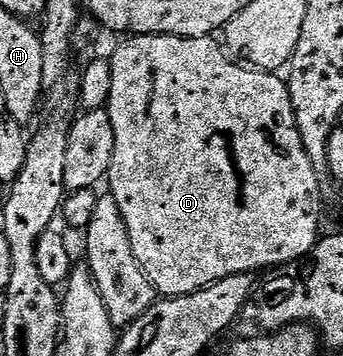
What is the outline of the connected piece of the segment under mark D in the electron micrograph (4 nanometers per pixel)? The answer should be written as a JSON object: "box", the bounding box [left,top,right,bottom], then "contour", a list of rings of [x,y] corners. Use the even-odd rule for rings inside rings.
{"box":[107,35,323,297],"contour":[[[130,35],[128,38],[122,39],[120,43],[118,43],[117,49],[115,50],[115,58],[109,61],[109,65],[111,66],[111,98],[107,105],[107,111],[111,118],[111,126],[115,130],[115,154],[111,158],[111,166],[109,167],[109,174],[107,177],[107,185],[109,184],[108,191],[115,198],[115,202],[119,202],[119,214],[123,214],[123,222],[127,222],[127,234],[131,238],[131,250],[135,250],[135,258],[139,262],[143,274],[150,282],[152,282],[153,288],[162,297],[186,296],[192,292],[197,292],[201,288],[206,288],[208,284],[219,282],[231,274],[243,274],[244,272],[258,274],[257,272],[263,271],[264,268],[273,268],[269,270],[280,269],[282,266],[289,264],[293,260],[301,260],[302,258],[308,257],[317,244],[319,233],[322,231],[320,228],[321,203],[323,203],[323,197],[319,190],[319,182],[315,178],[315,166],[311,162],[311,158],[307,158],[307,150],[303,150],[303,138],[299,138],[299,126],[295,122],[295,110],[291,106],[288,83],[286,83],[282,77],[280,80],[280,75],[254,70],[252,67],[246,66],[244,63],[230,58],[227,55],[226,49],[222,47],[218,41],[217,45],[215,41],[216,39],[214,39],[213,36],[191,38],[190,36]]]}

